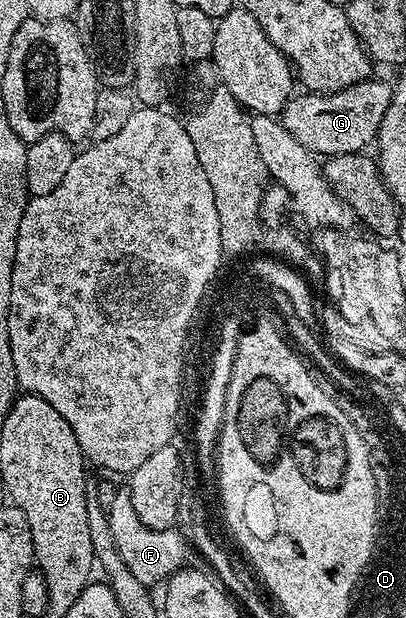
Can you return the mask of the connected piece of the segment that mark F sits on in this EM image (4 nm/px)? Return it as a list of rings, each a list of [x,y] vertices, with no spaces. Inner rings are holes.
[[[128,487],[117,488],[115,502],[111,502],[107,513],[114,546],[120,557],[123,558],[123,562],[127,564],[128,569],[132,574],[135,574],[135,577],[139,578],[139,582],[148,586],[154,586],[157,583],[160,585],[162,582],[168,581],[169,577],[186,563],[186,537],[176,527],[148,528],[138,514],[135,514]]]

